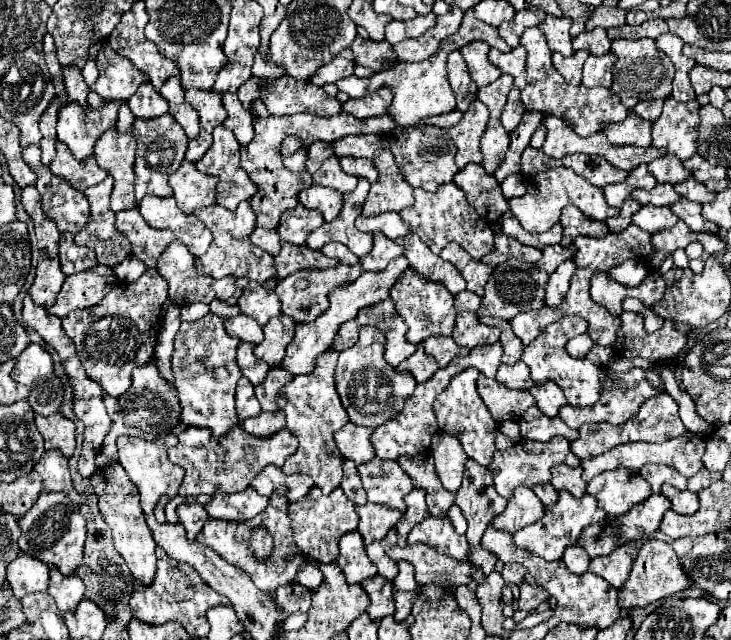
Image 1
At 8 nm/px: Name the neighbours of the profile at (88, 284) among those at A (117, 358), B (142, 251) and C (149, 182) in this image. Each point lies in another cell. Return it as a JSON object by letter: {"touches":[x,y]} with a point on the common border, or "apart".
{"A":{"touches":[93,304]},"B":"apart","C":"apart"}

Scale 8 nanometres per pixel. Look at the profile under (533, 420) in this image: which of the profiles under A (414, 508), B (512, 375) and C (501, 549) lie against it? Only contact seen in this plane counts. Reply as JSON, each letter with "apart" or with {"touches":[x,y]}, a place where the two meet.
{"A":"apart","B":"apart","C":"apart"}

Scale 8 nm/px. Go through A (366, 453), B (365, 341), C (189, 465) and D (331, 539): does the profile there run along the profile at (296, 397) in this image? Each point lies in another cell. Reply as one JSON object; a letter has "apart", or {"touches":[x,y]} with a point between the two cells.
{"A":{"touches":[336,443]},"B":{"touches":[336,390]},"C":{"touches":[296,447]},"D":{"touches":[323,492]}}

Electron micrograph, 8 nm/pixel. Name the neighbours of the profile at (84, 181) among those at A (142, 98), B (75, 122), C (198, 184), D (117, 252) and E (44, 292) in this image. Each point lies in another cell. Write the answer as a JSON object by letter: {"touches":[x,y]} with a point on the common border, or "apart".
{"A":"apart","B":{"touches":[72,152]},"C":"apart","D":{"touches":[96,184]},"E":"apart"}

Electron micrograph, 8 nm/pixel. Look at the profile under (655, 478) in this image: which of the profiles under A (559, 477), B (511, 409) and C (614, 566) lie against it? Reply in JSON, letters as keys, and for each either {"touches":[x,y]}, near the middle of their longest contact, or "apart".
{"A":"apart","B":"apart","C":"apart"}

